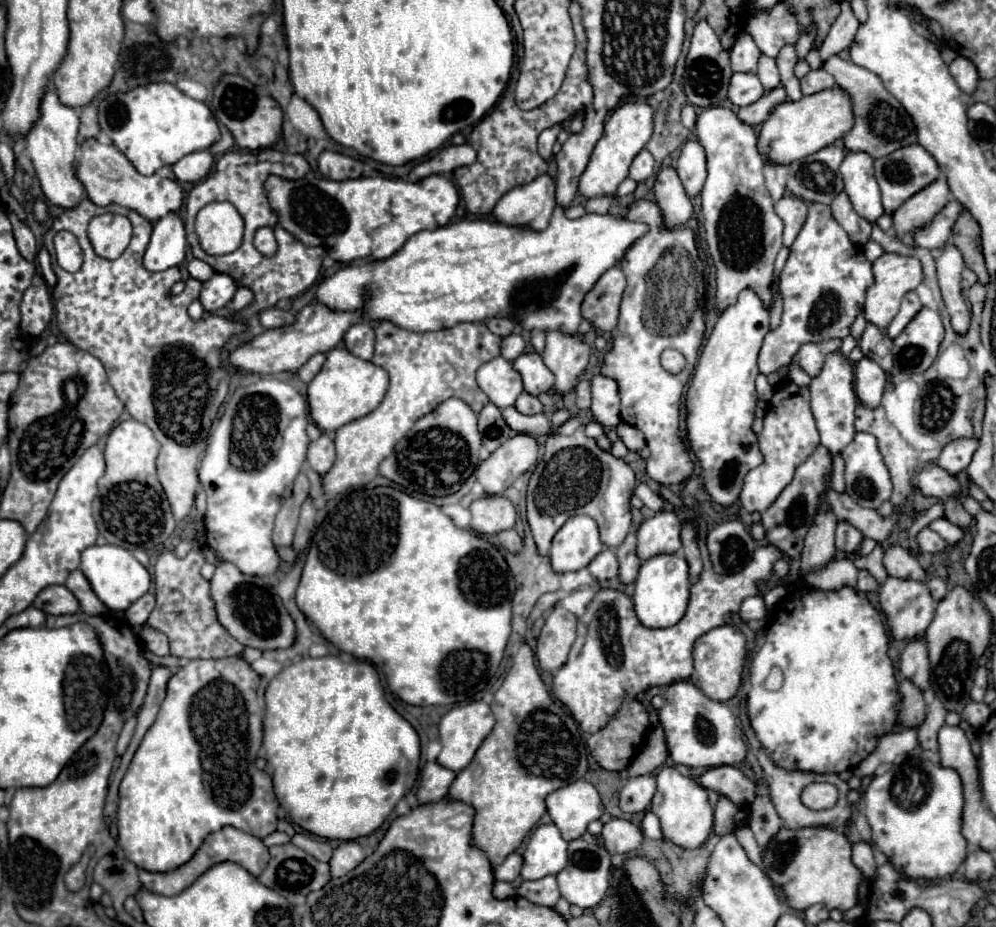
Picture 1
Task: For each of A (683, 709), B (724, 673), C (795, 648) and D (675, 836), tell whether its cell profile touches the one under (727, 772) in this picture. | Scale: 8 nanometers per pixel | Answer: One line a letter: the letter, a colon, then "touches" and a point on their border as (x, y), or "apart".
A: touches (721, 765)
B: apart
C: apart
D: touches (703, 785)

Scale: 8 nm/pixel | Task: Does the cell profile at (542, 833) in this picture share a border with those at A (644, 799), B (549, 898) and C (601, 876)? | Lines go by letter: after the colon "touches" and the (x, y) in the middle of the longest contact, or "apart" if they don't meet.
A: apart
B: touches (539, 877)
C: touches (567, 860)

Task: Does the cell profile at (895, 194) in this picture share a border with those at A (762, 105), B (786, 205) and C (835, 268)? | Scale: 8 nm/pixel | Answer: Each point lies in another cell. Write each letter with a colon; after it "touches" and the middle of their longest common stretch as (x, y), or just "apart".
A: apart
B: apart
C: apart

